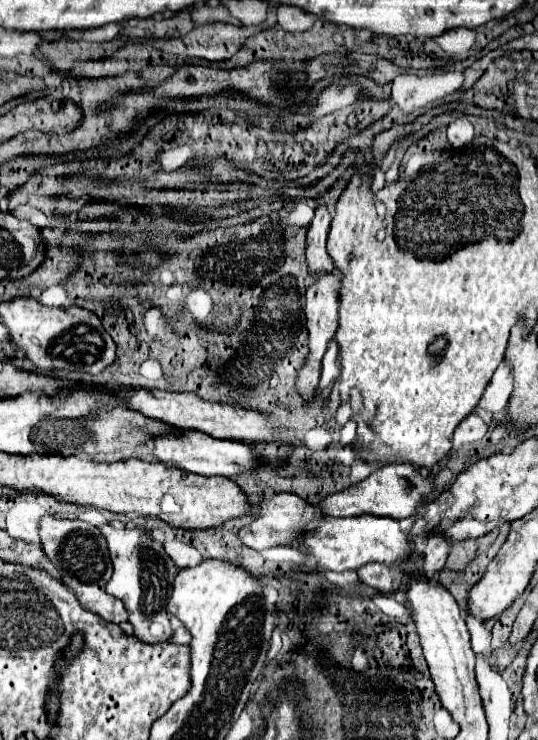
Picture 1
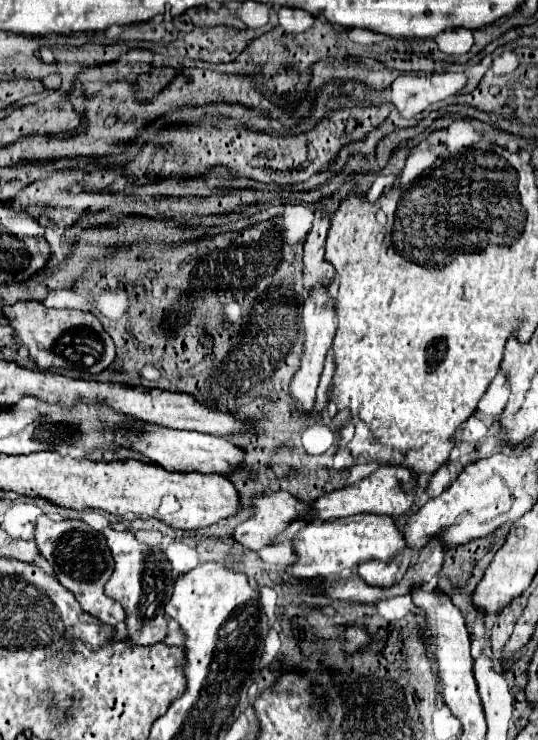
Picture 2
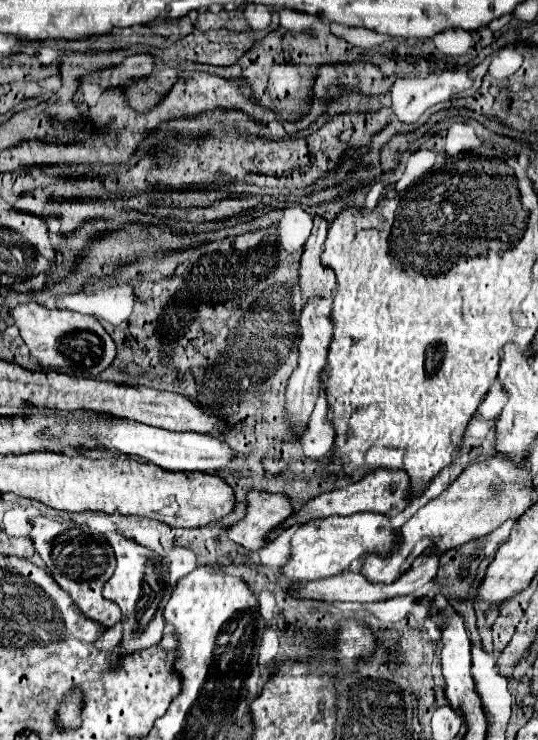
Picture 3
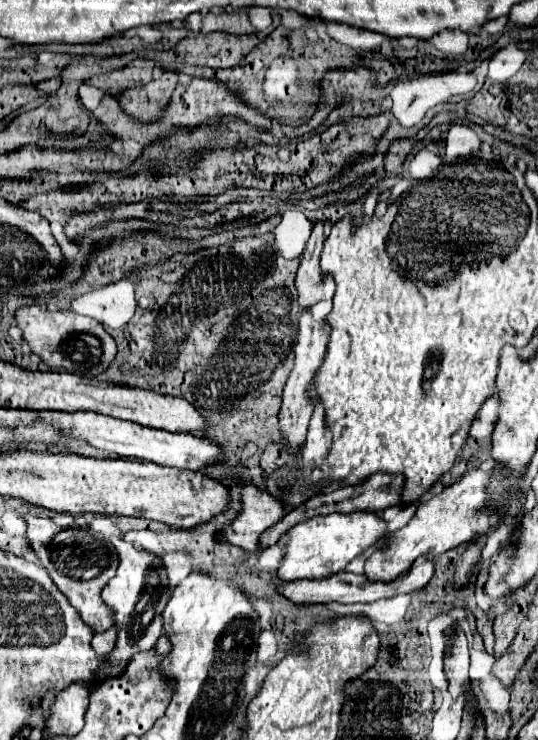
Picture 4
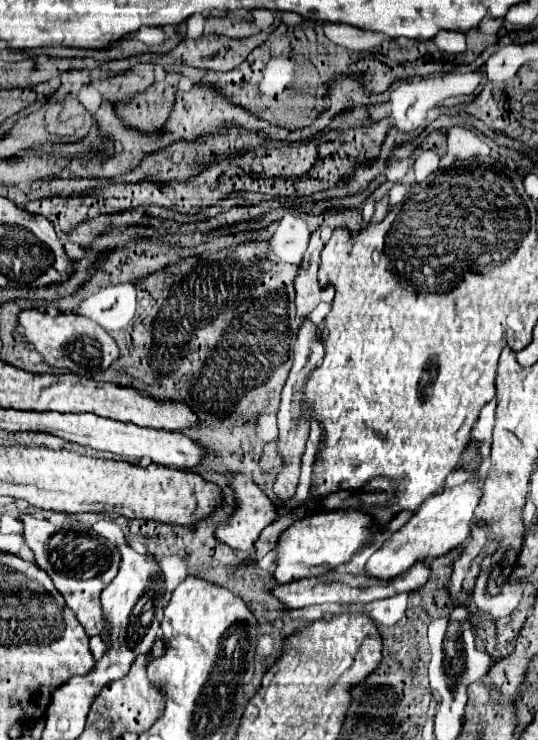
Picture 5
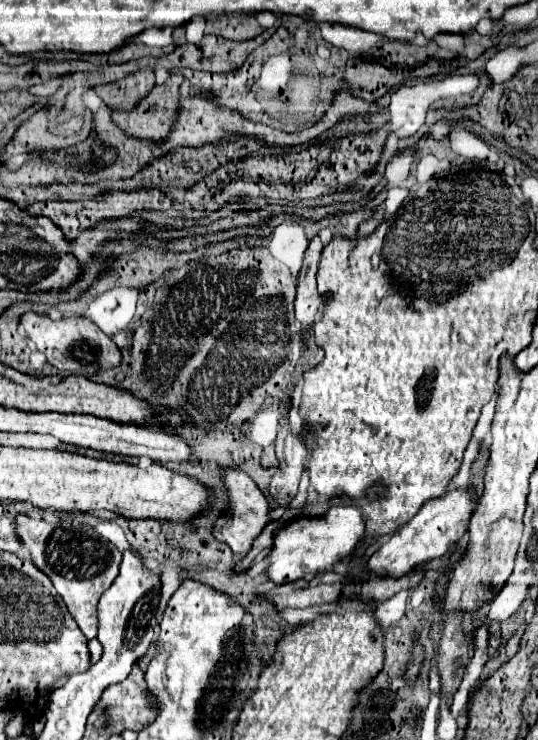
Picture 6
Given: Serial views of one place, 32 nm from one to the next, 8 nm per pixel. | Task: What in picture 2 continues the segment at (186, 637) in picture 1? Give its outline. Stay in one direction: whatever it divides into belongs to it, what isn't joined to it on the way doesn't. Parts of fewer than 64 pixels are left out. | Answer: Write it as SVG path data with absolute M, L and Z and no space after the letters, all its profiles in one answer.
M174 622L170 624L170 628L168 628L168 636L166 636L166 640L164 640L164 644L174 644L174 646L182 646L186 642L186 634L182 632L182 628L180 626L176 626Z

